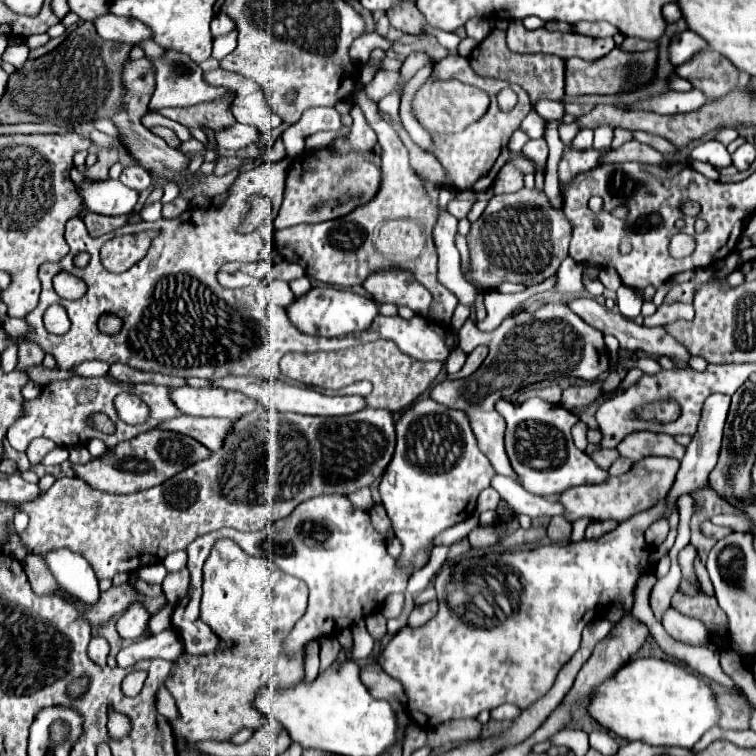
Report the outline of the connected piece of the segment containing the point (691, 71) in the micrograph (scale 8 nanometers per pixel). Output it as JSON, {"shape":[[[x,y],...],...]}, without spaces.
{"shape":[[[703,50],[695,54],[693,60],[677,66],[675,72],[681,78],[689,80],[693,88],[701,90],[711,100],[725,96],[741,82],[741,72],[725,56],[713,50]]]}

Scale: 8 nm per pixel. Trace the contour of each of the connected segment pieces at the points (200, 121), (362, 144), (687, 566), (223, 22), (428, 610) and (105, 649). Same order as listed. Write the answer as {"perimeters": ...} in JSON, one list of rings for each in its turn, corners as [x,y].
{"perimeters":[[[[229,94],[211,102],[201,102],[189,108],[161,108],[157,110],[161,116],[167,116],[183,126],[195,126],[201,128],[203,124],[213,130],[223,130],[231,124],[235,124],[235,116],[231,114],[229,106],[231,98]]],[[[351,104],[351,116],[353,116],[353,126],[349,132],[349,142],[355,146],[355,150],[367,150],[373,152],[373,146],[377,142],[373,128],[367,124],[361,108],[357,104]]],[[[689,544],[689,546],[685,546],[685,548],[679,552],[677,562],[679,562],[679,566],[681,566],[683,578],[689,580],[689,582],[693,582],[695,586],[699,586],[699,580],[697,580],[697,574],[695,574],[695,566],[693,566],[695,556],[697,556],[697,550]]],[[[219,14],[217,18],[213,18],[213,24],[211,24],[211,34],[213,36],[223,36],[225,32],[233,30],[233,20],[227,16],[227,14]]],[[[435,600],[425,602],[425,604],[421,604],[421,606],[415,606],[413,612],[411,612],[409,618],[407,618],[407,626],[417,628],[417,626],[421,626],[421,624],[427,624],[435,614],[437,614],[437,602],[435,602]]],[[[93,636],[91,642],[89,642],[89,648],[87,648],[87,654],[95,664],[105,666],[107,664],[107,654],[109,654],[109,642],[101,636]]]]}

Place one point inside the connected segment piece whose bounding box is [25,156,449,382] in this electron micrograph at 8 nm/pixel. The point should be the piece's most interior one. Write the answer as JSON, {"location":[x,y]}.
{"location":[177,319]}

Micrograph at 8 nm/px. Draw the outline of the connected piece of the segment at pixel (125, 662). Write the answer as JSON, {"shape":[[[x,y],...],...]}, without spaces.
{"shape":[[[163,630],[151,638],[143,638],[121,648],[117,654],[117,666],[129,668],[137,660],[143,660],[143,658],[175,660],[181,652],[183,652],[181,636],[177,636],[175,630]]]}

